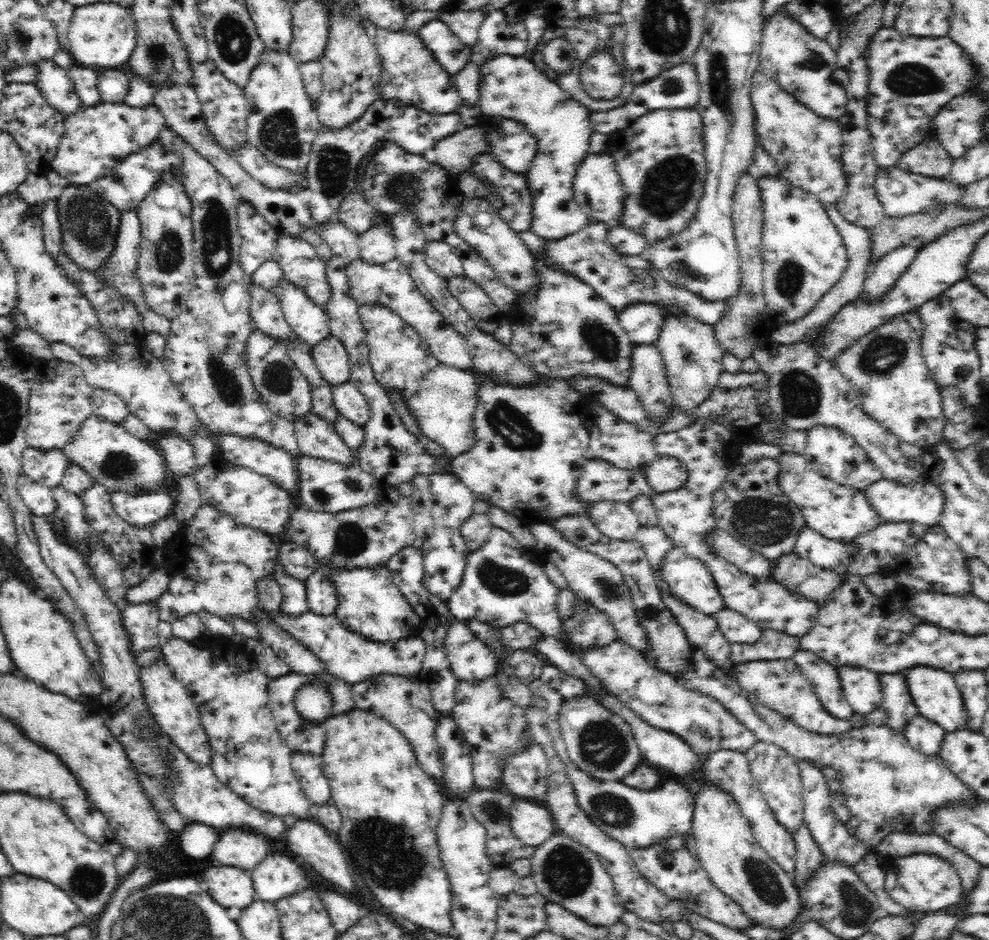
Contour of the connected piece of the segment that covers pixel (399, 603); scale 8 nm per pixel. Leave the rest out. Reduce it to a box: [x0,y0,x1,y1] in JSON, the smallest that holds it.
[325,567,423,641]

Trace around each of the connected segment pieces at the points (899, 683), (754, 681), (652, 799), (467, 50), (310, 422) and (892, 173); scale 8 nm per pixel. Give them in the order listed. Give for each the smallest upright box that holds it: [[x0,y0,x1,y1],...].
[[880,672,919,733],[736,659,853,736],[558,750,696,848],[415,20,472,75],[293,412,356,465],[874,166,964,217]]

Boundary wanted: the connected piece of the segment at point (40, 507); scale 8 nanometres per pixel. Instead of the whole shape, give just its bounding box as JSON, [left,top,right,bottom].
[17,474,57,516]

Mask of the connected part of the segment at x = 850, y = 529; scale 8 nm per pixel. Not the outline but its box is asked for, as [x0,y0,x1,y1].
[776,452,884,540]

